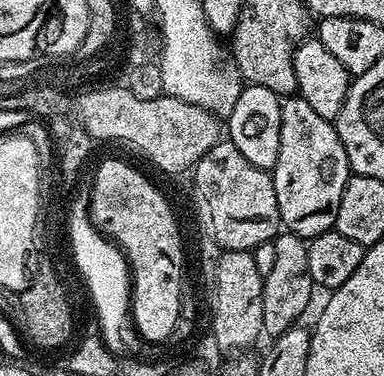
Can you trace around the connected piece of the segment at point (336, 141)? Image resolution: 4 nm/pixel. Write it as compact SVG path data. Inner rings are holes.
M298 96L284 97L282 103L281 152L277 152L277 164L271 174L273 188L277 192L279 220L290 233L310 240L334 227L337 208L341 208L341 192L345 192L345 184L352 175L351 165L332 119L317 116L316 110Z

